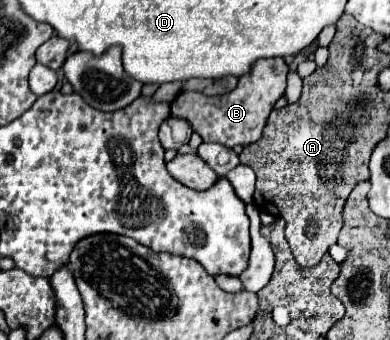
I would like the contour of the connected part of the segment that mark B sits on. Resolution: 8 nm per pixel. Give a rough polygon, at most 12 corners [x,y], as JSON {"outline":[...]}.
{"outline":[[259,59],[233,91],[183,91],[171,115],[203,141],[251,145],[289,67]]}

